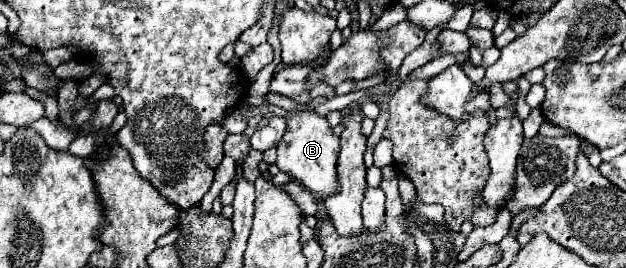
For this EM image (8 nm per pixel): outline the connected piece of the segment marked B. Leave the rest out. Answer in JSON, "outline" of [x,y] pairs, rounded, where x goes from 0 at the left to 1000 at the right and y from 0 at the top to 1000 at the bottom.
{"outline":[[[390,373],[390,403],[398,403],[403,433],[435,418],[458,448],[458,485],[455,485],[455,500],[452,500],[452,515],[442,545],[442,619],[446,619],[446,634],[465,649],[468,672],[484,687],[513,754],[542,716],[542,679],[538,679],[542,515],[529,493],[529,470],[526,470],[522,440],[506,433],[500,418],[465,418],[465,425],[458,425],[450,403],[431,388],[403,399],[393,373]]]}

